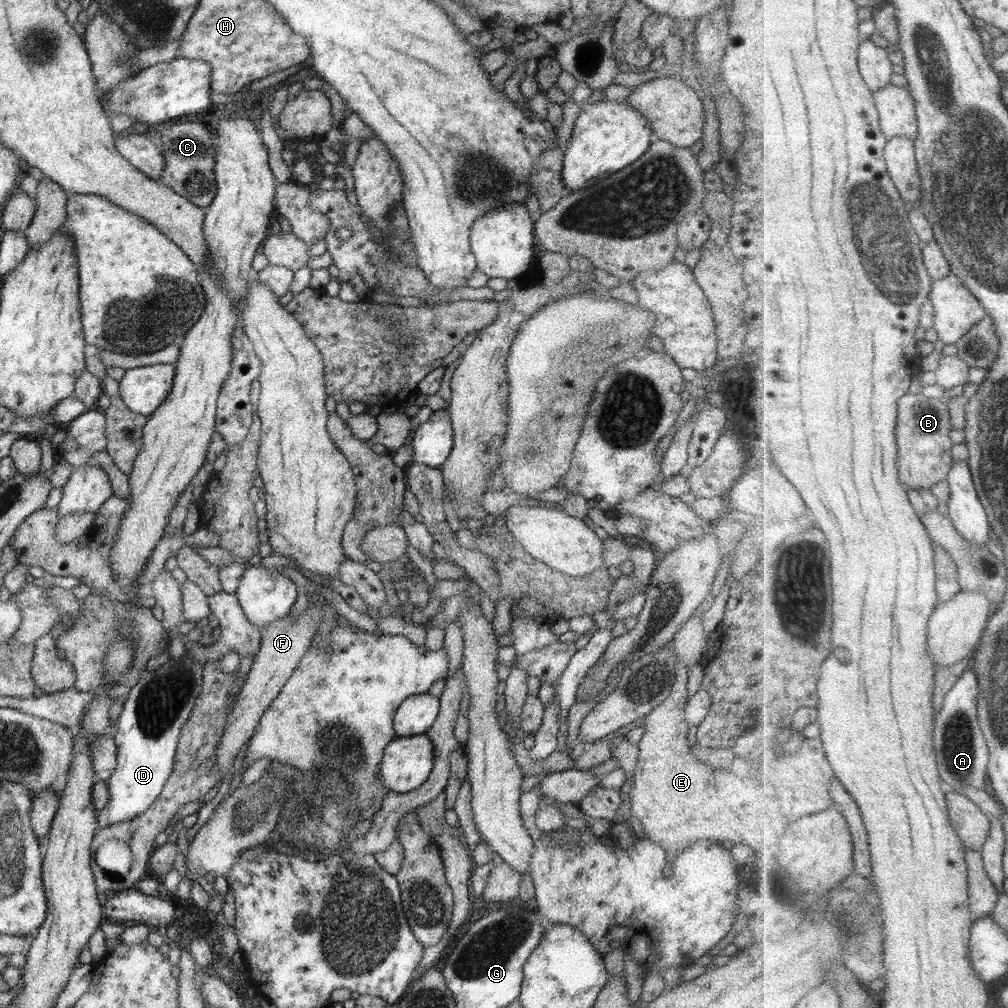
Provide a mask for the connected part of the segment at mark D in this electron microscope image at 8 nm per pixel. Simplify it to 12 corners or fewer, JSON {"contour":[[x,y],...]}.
{"contour":[[187,653],[145,671],[118,717],[104,826],[162,794],[202,690]]}

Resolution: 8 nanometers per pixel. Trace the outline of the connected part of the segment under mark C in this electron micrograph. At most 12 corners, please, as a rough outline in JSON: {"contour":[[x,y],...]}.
{"contour":[[210,103],[158,139],[160,181],[202,208],[216,192],[214,128]]}

